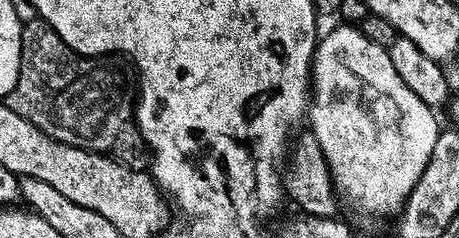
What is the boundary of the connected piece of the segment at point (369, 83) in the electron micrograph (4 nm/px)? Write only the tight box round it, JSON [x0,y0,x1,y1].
[307,26,439,216]

